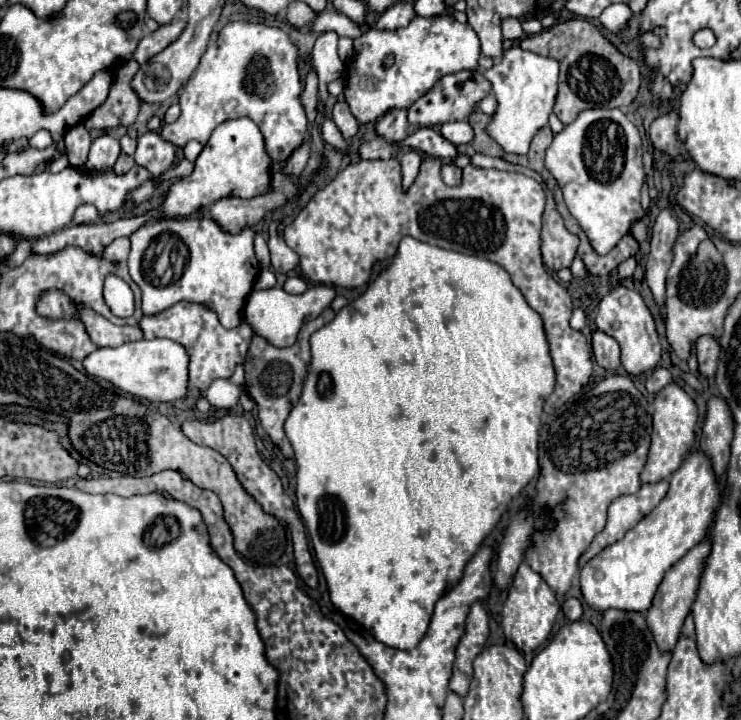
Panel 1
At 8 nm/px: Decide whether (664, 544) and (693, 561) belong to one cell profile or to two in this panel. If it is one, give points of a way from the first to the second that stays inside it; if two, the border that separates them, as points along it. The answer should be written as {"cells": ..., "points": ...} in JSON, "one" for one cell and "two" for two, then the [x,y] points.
{"cells":"two","points":[[645,613],[651,608],[655,593],[665,573],[679,559],[682,559],[693,549],[695,545],[709,537]]}

